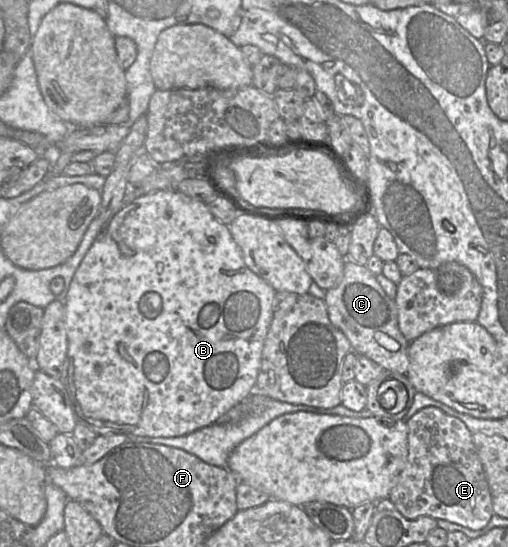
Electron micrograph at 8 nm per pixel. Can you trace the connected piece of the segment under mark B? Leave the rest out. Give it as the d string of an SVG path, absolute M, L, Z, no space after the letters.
M160 190L139 196L135 199L126 199L120 210L100 227L95 240L83 257L70 282L70 286L64 300L68 352L63 365L61 379L59 380L67 389L76 422L88 427L97 435L123 434L148 437L183 436L212 425L218 420L218 418L256 390L256 381L260 370L262 351L273 318L275 295L276 291L265 280L257 276L246 266L242 257L242 252L232 238L229 228L214 218L205 203L189 198L176 190Z

